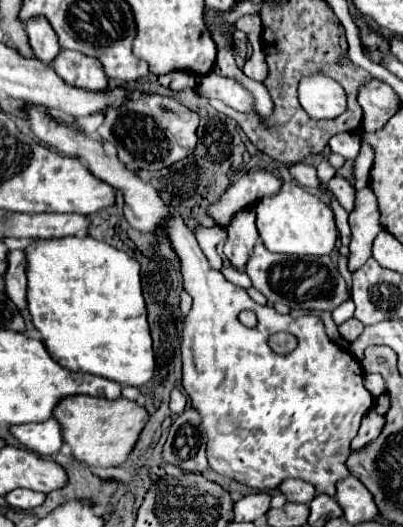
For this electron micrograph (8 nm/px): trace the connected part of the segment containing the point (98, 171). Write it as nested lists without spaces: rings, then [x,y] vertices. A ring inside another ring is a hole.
[[[25,103],[23,111],[27,115],[29,129],[39,141],[43,141],[45,145],[65,155],[75,155],[87,165],[87,169],[97,179],[109,183],[113,189],[121,189],[123,201],[125,201],[123,213],[127,223],[133,229],[141,233],[155,233],[161,229],[167,235],[175,255],[179,257],[183,287],[193,297],[193,307],[183,321],[183,339],[181,339],[183,391],[189,397],[191,407],[197,409],[197,413],[201,415],[201,427],[207,435],[209,467],[217,471],[219,475],[225,475],[257,491],[275,489],[279,487],[281,481],[289,477],[297,477],[311,483],[317,489],[317,493],[335,497],[337,483],[349,477],[349,471],[345,467],[345,461],[351,455],[349,443],[357,435],[361,417],[373,407],[373,397],[363,387],[365,373],[361,365],[357,363],[357,359],[349,351],[331,343],[331,339],[325,333],[323,321],[319,317],[293,319],[291,315],[279,315],[273,307],[257,305],[243,287],[229,283],[221,275],[221,271],[211,269],[207,257],[199,249],[199,243],[193,231],[185,225],[181,215],[177,215],[163,203],[159,191],[151,183],[143,181],[137,173],[129,171],[115,155],[107,155],[103,151],[103,145],[91,139],[75,119],[65,125],[59,125],[57,121],[53,121],[51,111],[47,107],[37,107],[31,103]],[[245,309],[251,309],[257,313],[257,327],[247,329],[245,325],[241,325],[237,315]],[[279,331],[289,331],[299,339],[299,345],[295,351],[287,355],[277,355],[271,351],[267,339]]]

